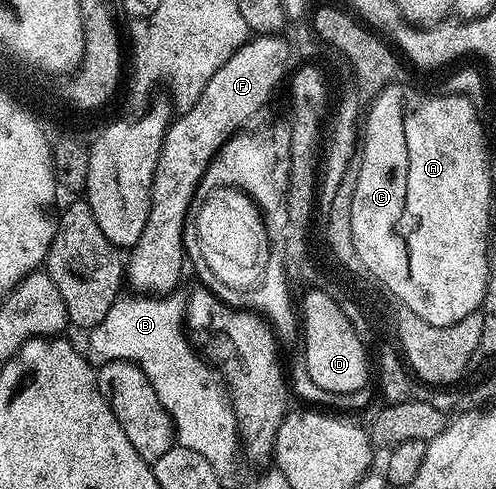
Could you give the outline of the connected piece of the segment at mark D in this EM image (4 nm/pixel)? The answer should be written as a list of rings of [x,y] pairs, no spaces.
[[[311,293],[308,297],[304,297],[300,300],[300,347],[301,350],[306,350],[304,352],[304,358],[306,361],[306,367],[308,371],[308,377],[312,379],[312,381],[320,387],[320,389],[328,390],[329,388],[334,388],[335,391],[344,391],[345,393],[352,393],[353,390],[358,390],[361,387],[367,386],[368,378],[370,375],[370,365],[372,369],[372,363],[369,358],[365,358],[362,355],[362,350],[360,346],[358,346],[358,340],[354,338],[353,331],[350,331],[351,326],[349,325],[349,319],[344,313],[341,312],[341,305],[337,302],[336,299],[333,299],[329,296],[328,293]]]

